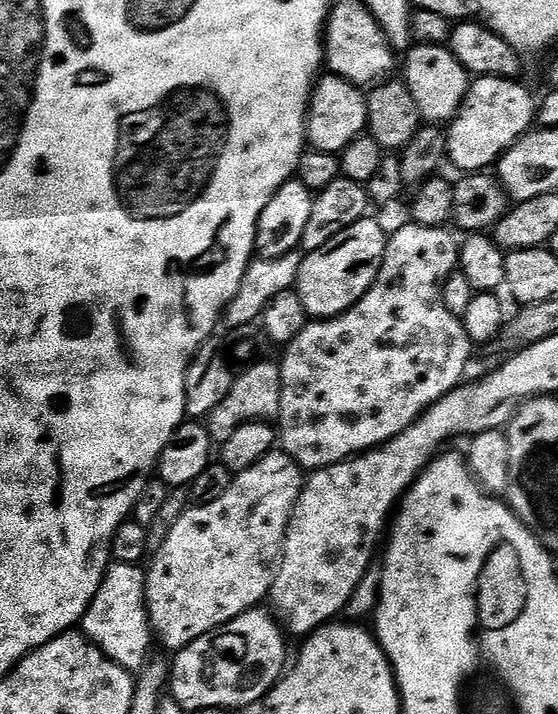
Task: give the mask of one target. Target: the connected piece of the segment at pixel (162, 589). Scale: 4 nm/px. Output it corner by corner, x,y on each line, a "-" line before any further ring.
273,450
266,454
266,458
262,458
258,462
254,462
254,466
250,466
250,470
245,472
237,472
232,477
232,485
230,490
226,490
226,494
222,494
222,498
218,498
218,502
210,502
199,506
189,506
185,509
178,522
174,523
173,528
166,536
166,542
162,545
162,550
158,550
151,557
150,563
146,568
146,602
148,603
148,622
152,626
152,630
157,641
160,640
169,648
172,654
178,653
186,646
190,646
190,642
194,642
198,638
202,638
206,634
216,631
223,624
229,624
234,618
238,618
243,612
249,612
252,608
261,607
269,599
272,591
272,582
276,578
277,568
280,563
280,554
284,550
284,535
288,529
288,523
292,517
294,506
300,497
300,491
304,488
306,476
300,465
294,462
294,458
290,458
282,450

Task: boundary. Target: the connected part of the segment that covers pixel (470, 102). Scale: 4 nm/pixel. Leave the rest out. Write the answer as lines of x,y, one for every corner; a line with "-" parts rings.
478,76
469,83
466,98
458,114
447,125
447,159
460,174
480,174
491,169
500,155
514,142
521,140
536,120
537,101
519,79
507,80
493,76

